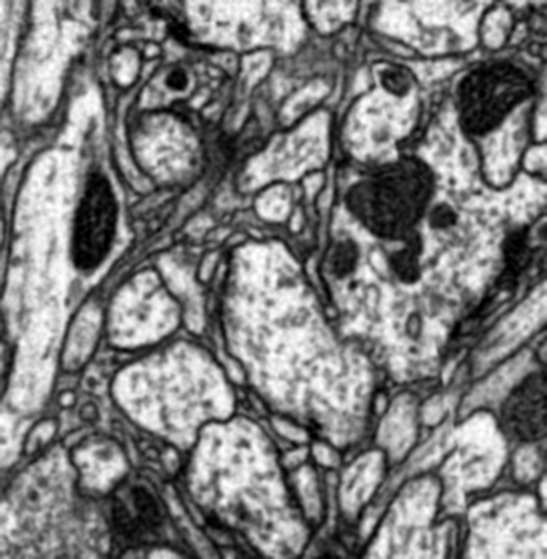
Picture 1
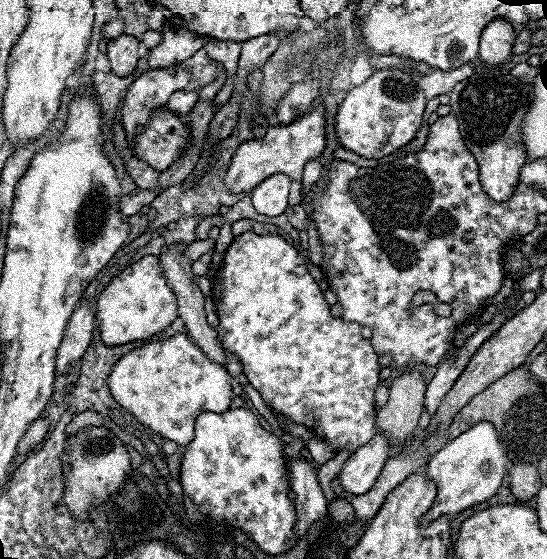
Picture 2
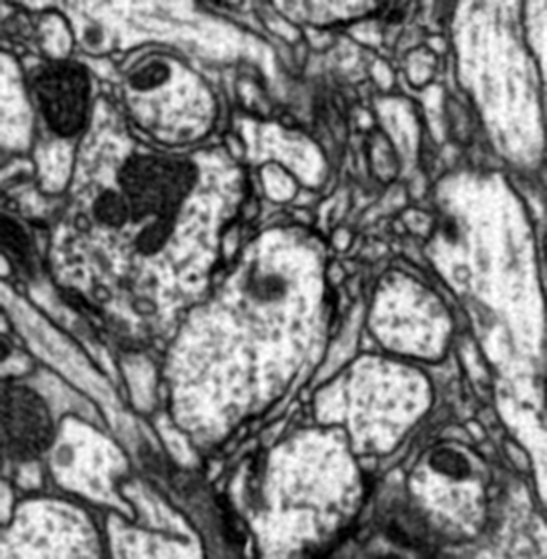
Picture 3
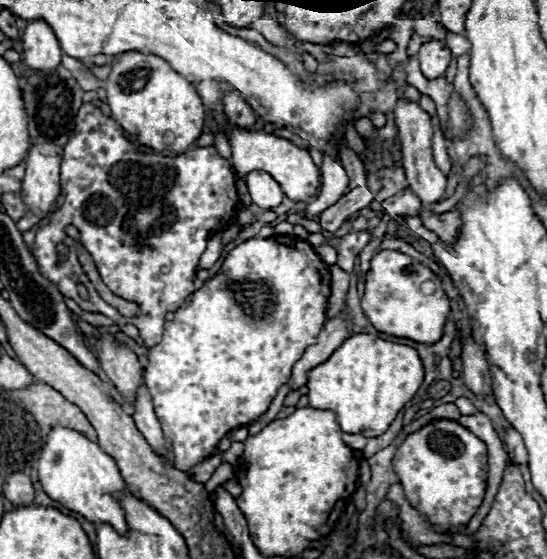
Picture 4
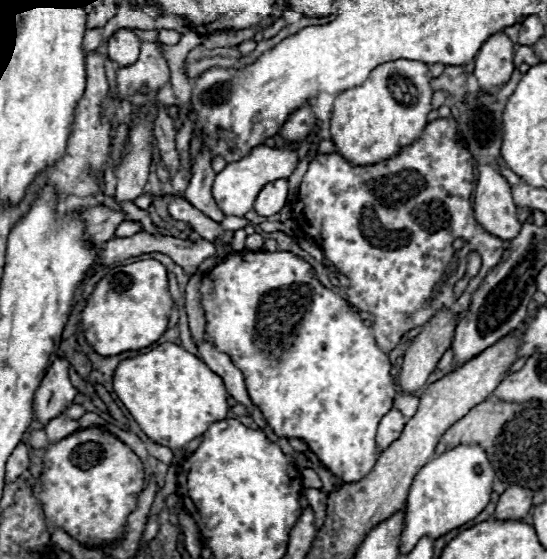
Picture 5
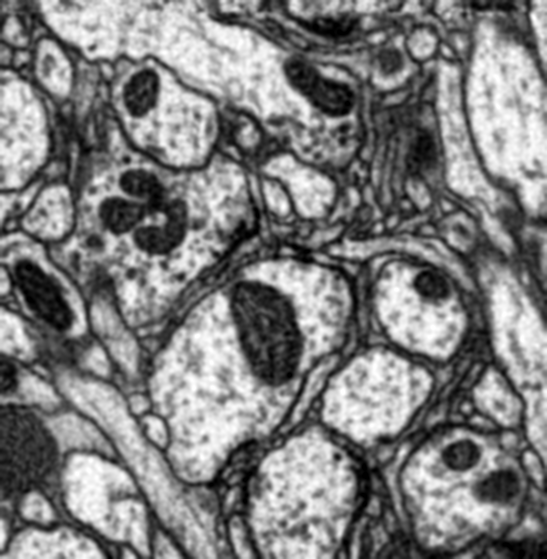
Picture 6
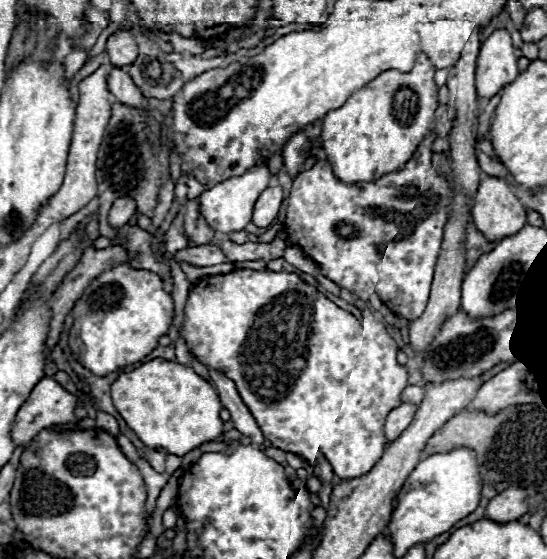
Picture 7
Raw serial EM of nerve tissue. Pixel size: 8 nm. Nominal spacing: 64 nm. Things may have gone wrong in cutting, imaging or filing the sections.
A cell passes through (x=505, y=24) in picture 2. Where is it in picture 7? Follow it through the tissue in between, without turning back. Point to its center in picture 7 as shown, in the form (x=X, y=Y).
(x=496, y=66)

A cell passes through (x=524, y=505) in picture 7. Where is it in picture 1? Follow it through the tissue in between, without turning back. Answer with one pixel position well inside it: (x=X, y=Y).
(x=529, y=463)

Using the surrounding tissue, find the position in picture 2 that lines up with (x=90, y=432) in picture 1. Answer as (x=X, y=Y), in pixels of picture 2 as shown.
(x=88, y=422)

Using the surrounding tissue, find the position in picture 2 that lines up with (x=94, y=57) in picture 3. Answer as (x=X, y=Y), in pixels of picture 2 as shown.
(x=455, y=70)

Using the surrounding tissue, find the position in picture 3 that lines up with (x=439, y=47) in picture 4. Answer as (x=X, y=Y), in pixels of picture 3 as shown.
(x=425, y=51)

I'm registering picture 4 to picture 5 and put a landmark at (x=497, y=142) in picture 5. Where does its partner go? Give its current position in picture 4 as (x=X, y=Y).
(x=38, y=133)

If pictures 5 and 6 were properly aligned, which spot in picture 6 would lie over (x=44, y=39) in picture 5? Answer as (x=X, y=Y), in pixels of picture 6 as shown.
(x=502, y=39)

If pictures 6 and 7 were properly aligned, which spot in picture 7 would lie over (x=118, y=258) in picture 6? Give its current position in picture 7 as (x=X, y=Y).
(x=431, y=249)

